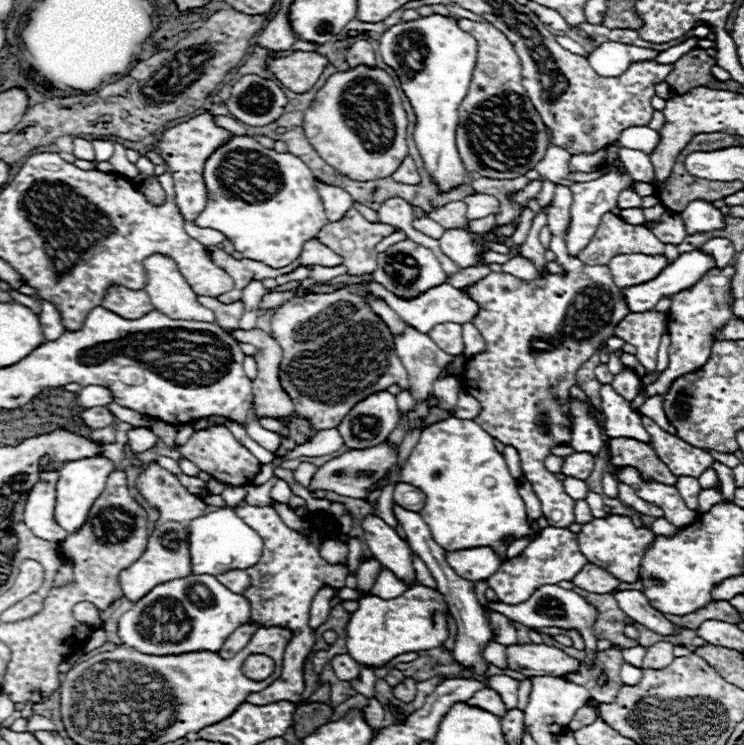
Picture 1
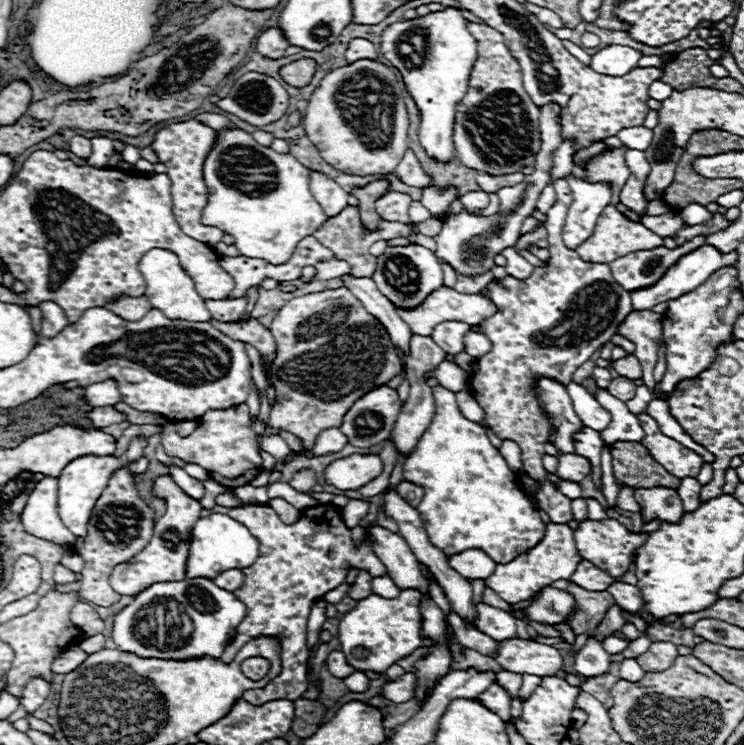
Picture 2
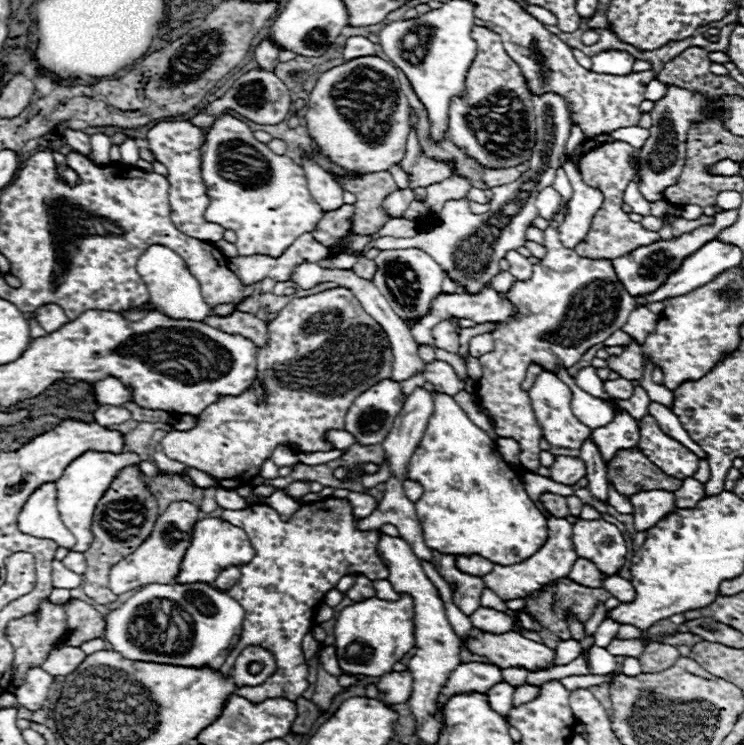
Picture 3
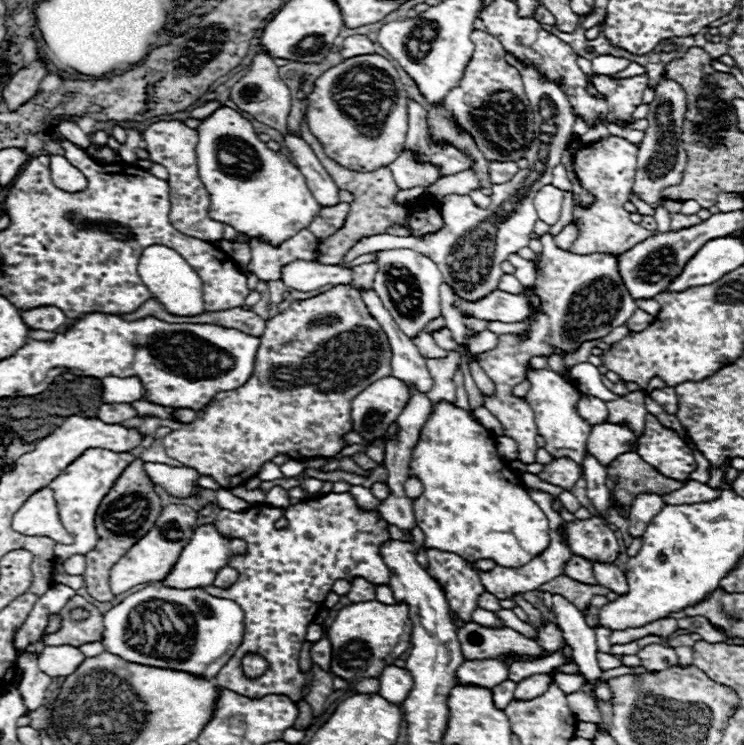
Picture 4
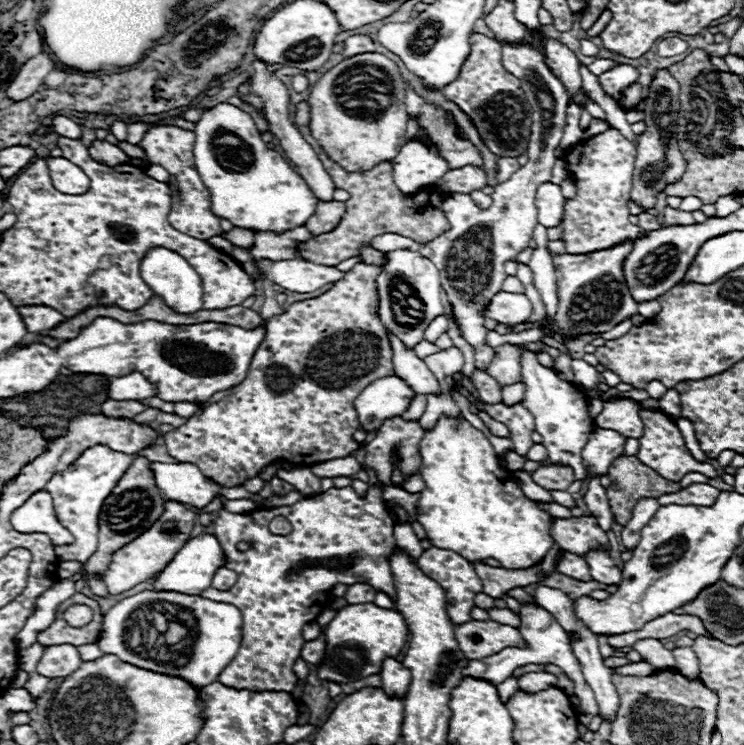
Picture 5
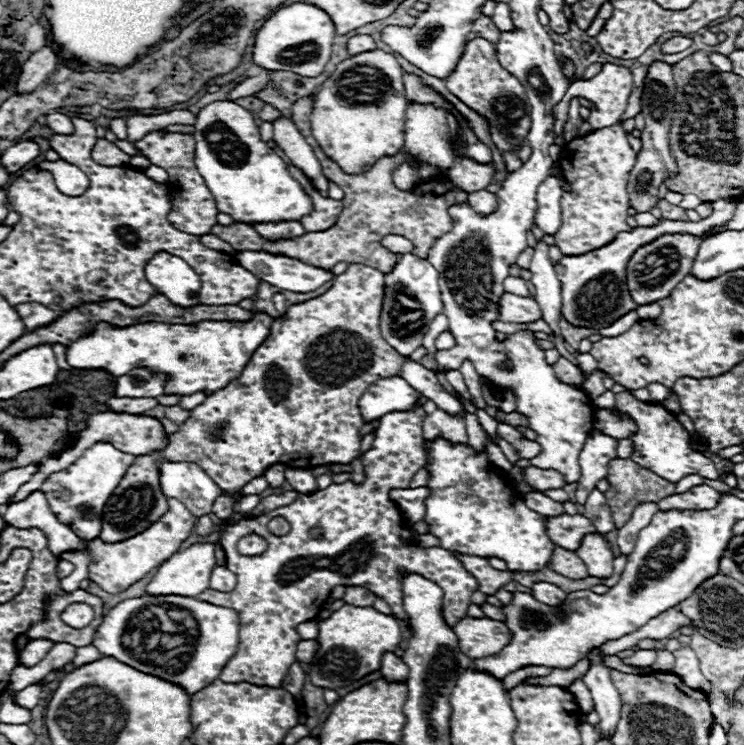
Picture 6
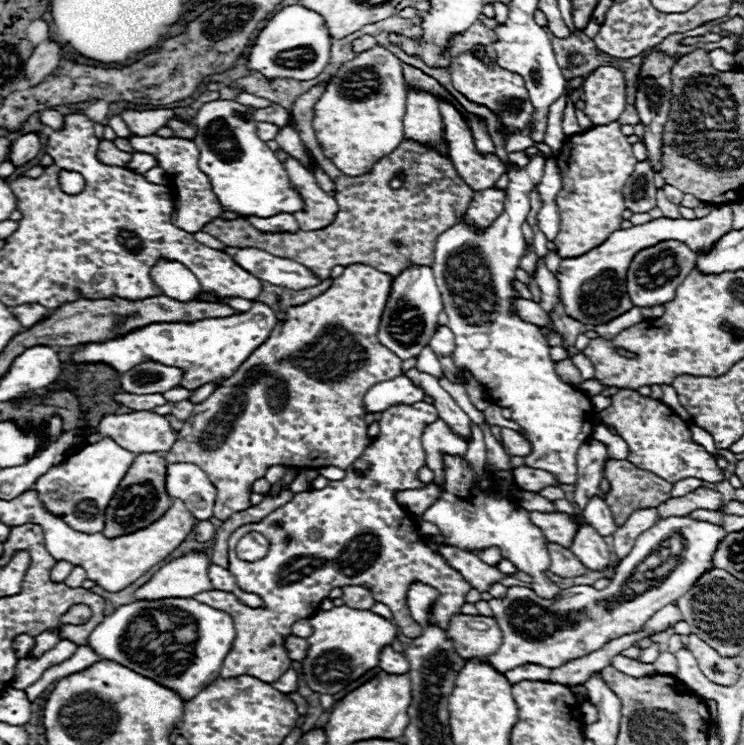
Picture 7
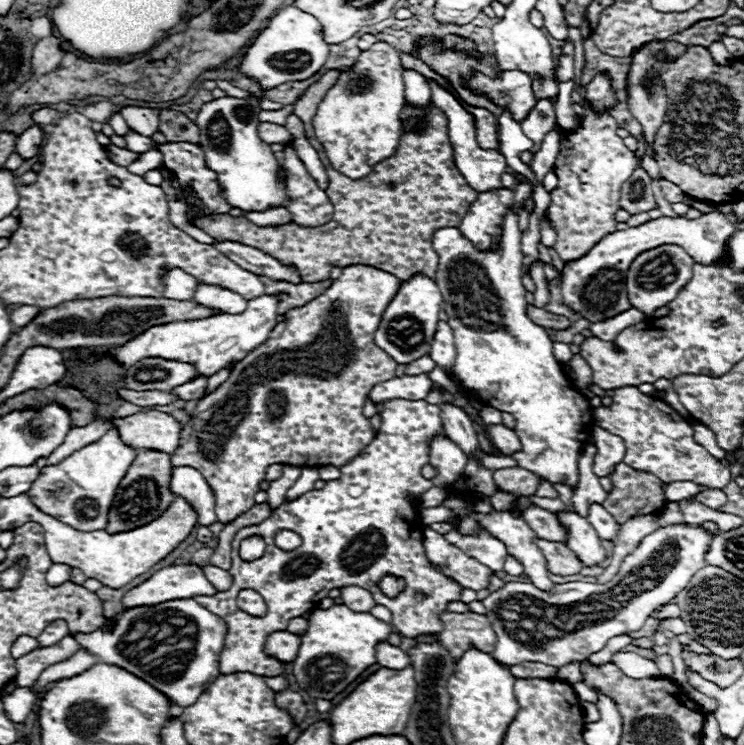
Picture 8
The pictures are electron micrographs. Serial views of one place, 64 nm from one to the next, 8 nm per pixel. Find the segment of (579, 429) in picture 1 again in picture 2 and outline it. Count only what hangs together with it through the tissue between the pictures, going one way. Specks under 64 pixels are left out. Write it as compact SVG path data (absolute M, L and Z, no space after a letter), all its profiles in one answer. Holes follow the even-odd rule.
M584 426L576 434L576 454L588 458L592 464L592 482L598 490L602 490L602 468L600 468L600 454L602 454L602 440L596 430Z

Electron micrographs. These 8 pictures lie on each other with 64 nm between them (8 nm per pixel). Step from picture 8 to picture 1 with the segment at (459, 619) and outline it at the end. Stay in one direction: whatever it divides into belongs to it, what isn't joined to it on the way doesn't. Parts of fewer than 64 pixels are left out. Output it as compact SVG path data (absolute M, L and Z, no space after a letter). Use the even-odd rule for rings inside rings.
M512 644L506 646L508 670L526 676L566 676L580 666L580 660L566 656L562 650L546 644Z

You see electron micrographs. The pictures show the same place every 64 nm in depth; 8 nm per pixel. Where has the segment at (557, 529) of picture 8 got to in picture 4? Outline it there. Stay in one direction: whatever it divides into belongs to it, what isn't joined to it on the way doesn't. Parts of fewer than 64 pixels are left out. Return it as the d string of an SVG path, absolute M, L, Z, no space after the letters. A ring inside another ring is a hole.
M598 516L566 522L564 542L572 552L580 552L580 556L600 562L614 562L620 550L614 532Z

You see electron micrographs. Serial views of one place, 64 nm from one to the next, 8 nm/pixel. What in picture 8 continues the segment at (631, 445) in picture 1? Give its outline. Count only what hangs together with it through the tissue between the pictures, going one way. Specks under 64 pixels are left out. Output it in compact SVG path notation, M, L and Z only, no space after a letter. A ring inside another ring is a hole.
M620 462L614 470L614 474L610 474L612 478L612 492L608 494L608 498L602 502L602 506L614 516L614 520L618 524L624 524L628 518L634 516L644 516L644 514L656 514L666 506L662 488L660 488L660 478L648 474L648 472L636 472L634 468L626 466L624 462Z

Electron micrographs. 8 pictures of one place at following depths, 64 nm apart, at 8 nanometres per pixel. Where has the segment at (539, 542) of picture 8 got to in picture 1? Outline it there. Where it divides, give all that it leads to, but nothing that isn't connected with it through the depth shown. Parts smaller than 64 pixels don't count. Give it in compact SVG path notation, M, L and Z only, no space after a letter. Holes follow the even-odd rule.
M586 564L574 578L572 584L586 590L586 592L596 592L596 594L606 594L606 592L614 592L620 584L618 578L614 578L612 574L608 574L606 570L594 566L594 564Z

